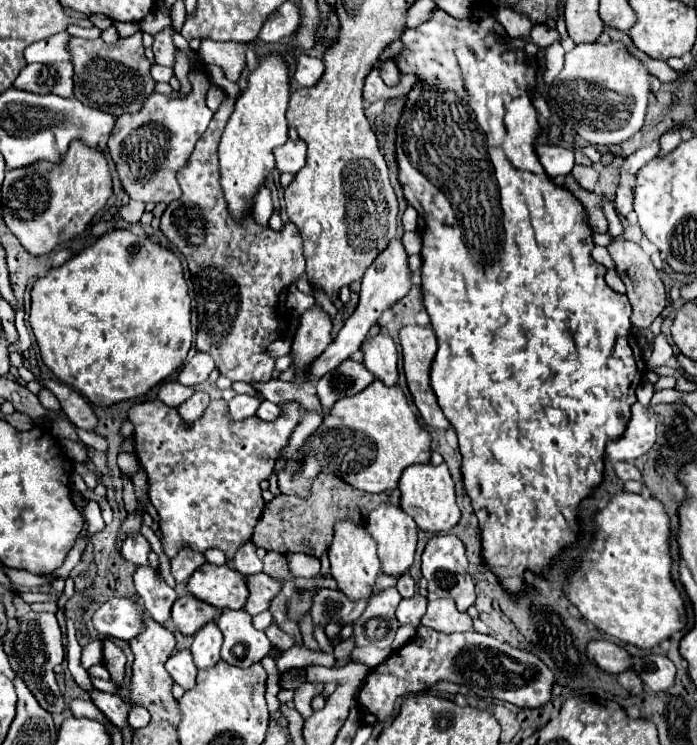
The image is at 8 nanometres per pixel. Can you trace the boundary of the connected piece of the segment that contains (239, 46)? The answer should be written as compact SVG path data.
M202 41L198 55L206 65L218 65L224 69L226 77L230 81L236 81L246 65L244 53L250 49L248 43L214 43L214 41Z

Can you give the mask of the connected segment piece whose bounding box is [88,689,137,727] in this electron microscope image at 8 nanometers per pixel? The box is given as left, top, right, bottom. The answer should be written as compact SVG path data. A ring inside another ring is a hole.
M90 689L88 691L90 699L98 705L98 709L116 725L116 727L124 727L128 725L128 711L130 711L135 703L125 703L118 695L114 693L104 693L98 689Z

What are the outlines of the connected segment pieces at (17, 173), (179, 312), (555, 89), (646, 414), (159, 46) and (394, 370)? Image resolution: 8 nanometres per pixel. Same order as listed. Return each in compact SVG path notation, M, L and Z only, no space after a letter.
M76 139L58 163L36 161L34 165L6 171L2 185L2 215L28 253L46 255L62 241L78 237L106 205L110 195L112 175L104 153Z
M114 229L110 233L104 233L94 245L86 247L84 251L76 253L72 259L68 259L64 265L50 269L44 277L36 279L36 283L32 285L32 309L30 309L30 327L36 335L36 343L40 347L40 355L42 361L46 363L46 367L66 385L70 385L72 389L76 389L78 393L82 393L90 403L100 405L100 407L108 407L112 403L124 401L124 399L134 399L144 395L148 389L152 389L154 385L158 385L160 381L164 381L166 377L170 377L186 359L190 345L192 345L192 328L191 328L191 312L190 297L188 297L188 285L184 279L184 271L182 271L182 263L176 257L176 253L172 253L170 249L162 247L162 245L154 245L150 241L150 237L146 235L136 235L130 229Z
M582 43L566 53L564 69L550 87L550 105L588 143L616 145L644 125L648 95L650 73L620 43Z
M640 403L632 405L632 417L628 421L626 431L618 437L608 441L606 453L612 463L616 461L634 461L644 455L656 441L656 419L654 415L642 407Z
M168 27L168 29L164 29L164 31L160 31L160 33L154 37L152 51L154 51L154 57L156 57L156 63L158 63L158 65L172 67L176 47L174 47L172 37L170 37L170 27Z
M380 333L362 345L364 367L376 375L386 385L396 385L398 381L398 349L388 333Z

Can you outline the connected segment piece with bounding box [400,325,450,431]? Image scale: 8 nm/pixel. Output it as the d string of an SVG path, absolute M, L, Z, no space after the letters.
M408 325L400 331L400 345L402 345L402 355L404 355L404 373L408 379L408 389L412 393L414 405L418 407L424 423L432 429L450 429L450 421L444 417L442 409L436 403L436 395L430 387L430 365L434 361L434 355L438 351L436 335L430 327L418 327L418 325Z

